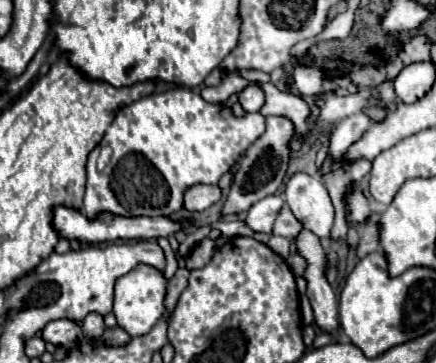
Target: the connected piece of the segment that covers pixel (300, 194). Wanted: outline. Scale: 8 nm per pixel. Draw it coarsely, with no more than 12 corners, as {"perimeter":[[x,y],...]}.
{"perimeter":[[295,173],[285,201],[303,229],[329,237],[335,209],[317,177]]}

